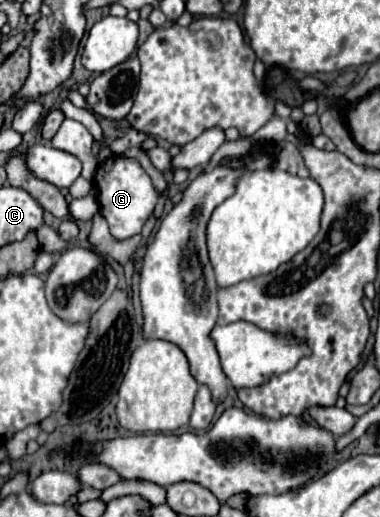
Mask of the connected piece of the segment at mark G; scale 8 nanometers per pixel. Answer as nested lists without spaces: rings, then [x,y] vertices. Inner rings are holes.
[[[114,155],[108,161],[104,161],[98,171],[96,171],[96,179],[94,185],[98,189],[98,203],[100,203],[100,211],[106,217],[108,225],[110,225],[110,233],[114,239],[128,239],[136,233],[142,231],[144,221],[148,219],[148,215],[154,211],[156,207],[156,189],[148,177],[148,173],[140,167],[140,163],[136,159],[128,159],[122,155]]]

